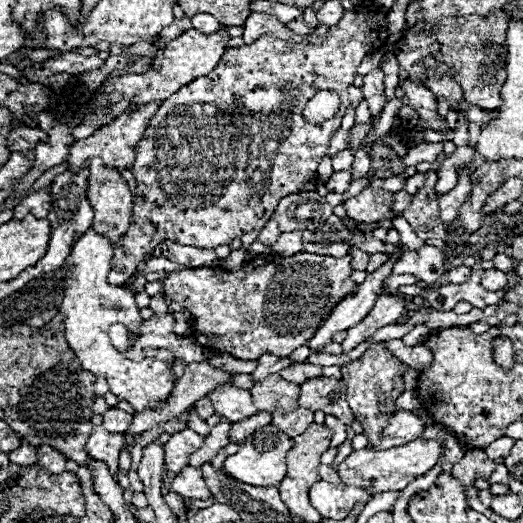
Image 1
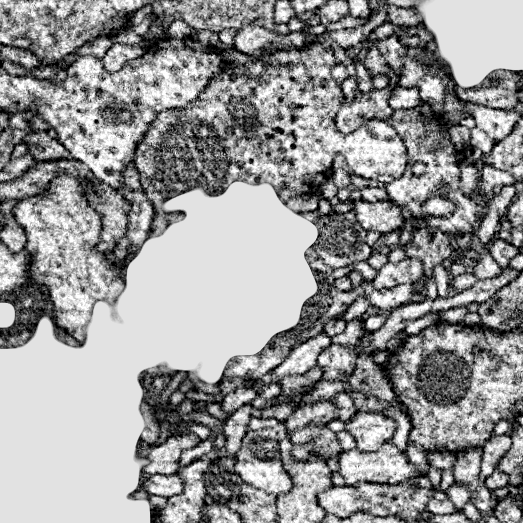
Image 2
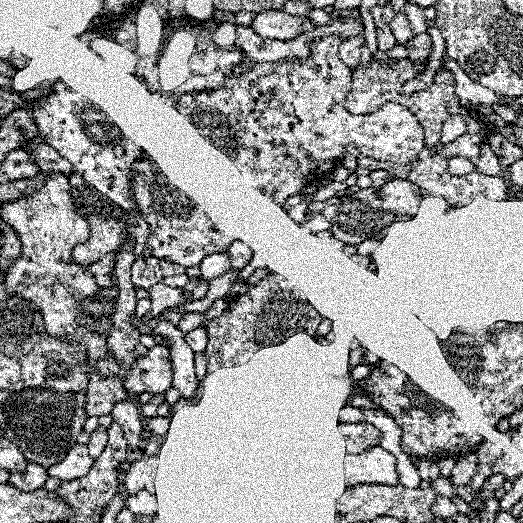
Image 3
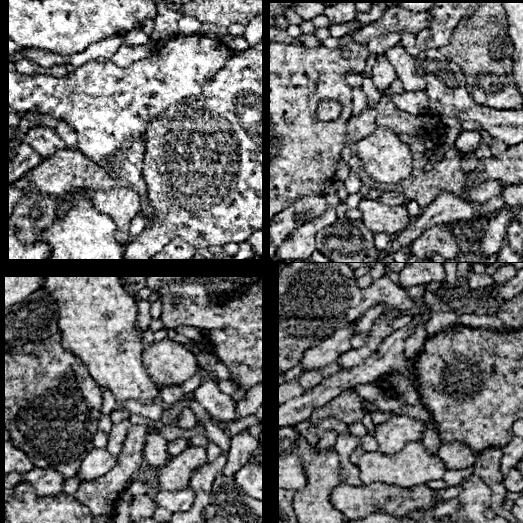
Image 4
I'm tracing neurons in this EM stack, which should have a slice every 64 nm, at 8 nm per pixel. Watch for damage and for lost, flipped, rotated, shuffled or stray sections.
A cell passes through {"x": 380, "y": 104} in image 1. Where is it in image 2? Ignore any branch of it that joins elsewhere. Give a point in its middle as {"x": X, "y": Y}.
{"x": 376, "y": 65}

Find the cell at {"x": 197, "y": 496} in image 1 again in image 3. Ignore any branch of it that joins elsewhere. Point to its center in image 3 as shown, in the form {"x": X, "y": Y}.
{"x": 143, "y": 503}

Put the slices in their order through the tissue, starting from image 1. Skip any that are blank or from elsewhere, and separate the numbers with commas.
1, 4, 2, 3

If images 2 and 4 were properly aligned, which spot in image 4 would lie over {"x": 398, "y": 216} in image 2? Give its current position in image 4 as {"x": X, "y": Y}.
{"x": 406, "y": 218}

